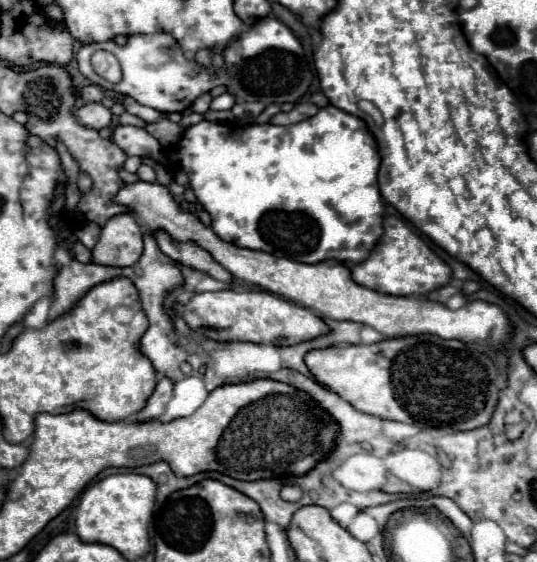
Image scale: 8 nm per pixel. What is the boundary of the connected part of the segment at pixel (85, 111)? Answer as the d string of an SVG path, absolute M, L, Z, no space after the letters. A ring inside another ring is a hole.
M88 103L76 109L76 115L82 125L92 127L92 129L102 129L112 123L112 111L104 107L102 103Z

